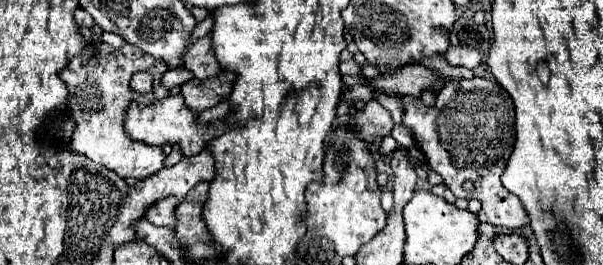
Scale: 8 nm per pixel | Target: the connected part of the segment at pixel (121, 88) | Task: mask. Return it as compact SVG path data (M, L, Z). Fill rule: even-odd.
M91 42L77 54L61 72L61 80L67 84L71 94L67 102L69 116L75 122L75 128L67 140L67 150L87 156L89 160L113 170L119 178L143 180L163 168L165 154L159 146L147 146L133 140L123 122L119 122L119 102L151 102L149 94L137 94L131 90L129 80L137 70L149 70L155 78L163 76L163 60L143 54L137 46L125 44L123 48L113 48L105 42ZM85 116L89 116L85 120Z

